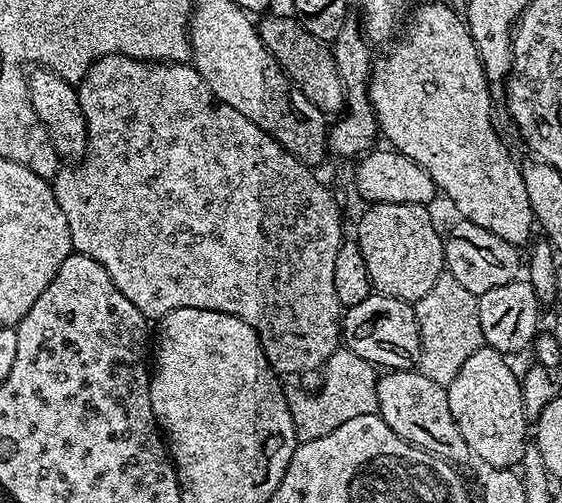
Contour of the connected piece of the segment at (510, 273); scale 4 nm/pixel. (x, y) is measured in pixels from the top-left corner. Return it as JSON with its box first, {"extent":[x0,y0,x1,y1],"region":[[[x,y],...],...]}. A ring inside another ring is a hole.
{"extent":[444,220,523,296],"region":[[[464,220],[450,228],[449,234],[444,235],[445,243],[445,270],[467,292],[480,296],[483,292],[491,292],[491,288],[499,288],[499,284],[518,281],[523,270],[523,254],[518,247],[507,244],[495,232],[487,232],[487,228],[479,228],[479,224],[471,224]]]}

